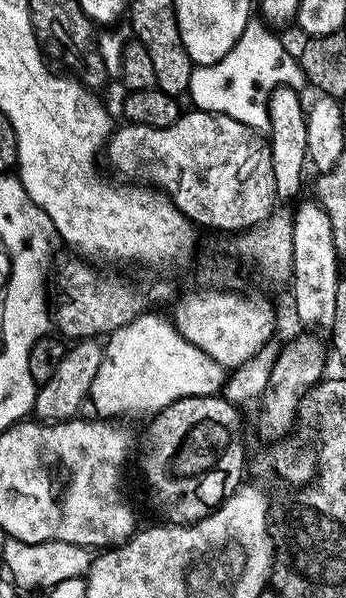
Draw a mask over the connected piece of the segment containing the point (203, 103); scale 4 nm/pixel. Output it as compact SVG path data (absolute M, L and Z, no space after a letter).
M260 17L247 20L242 36L215 64L196 65L190 76L187 91L192 104L198 111L225 114L227 117L265 134L270 131L268 98L279 87L300 91L306 85L303 68L296 55L275 36L274 32Z

